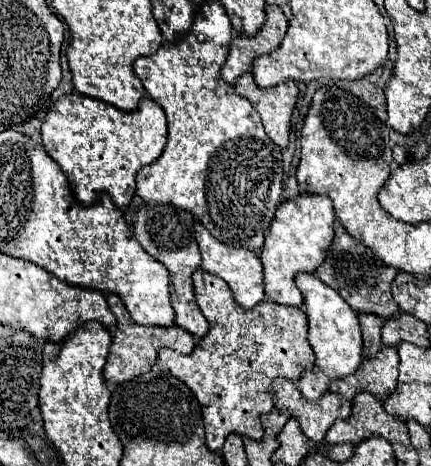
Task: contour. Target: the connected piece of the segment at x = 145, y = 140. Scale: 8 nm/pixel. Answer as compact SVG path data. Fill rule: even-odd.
M72 92L60 96L42 122L44 148L60 164L76 200L84 206L92 204L100 192L108 192L118 208L127 207L136 192L136 172L162 154L166 134L166 114L148 94L140 98L134 112L124 112Z

